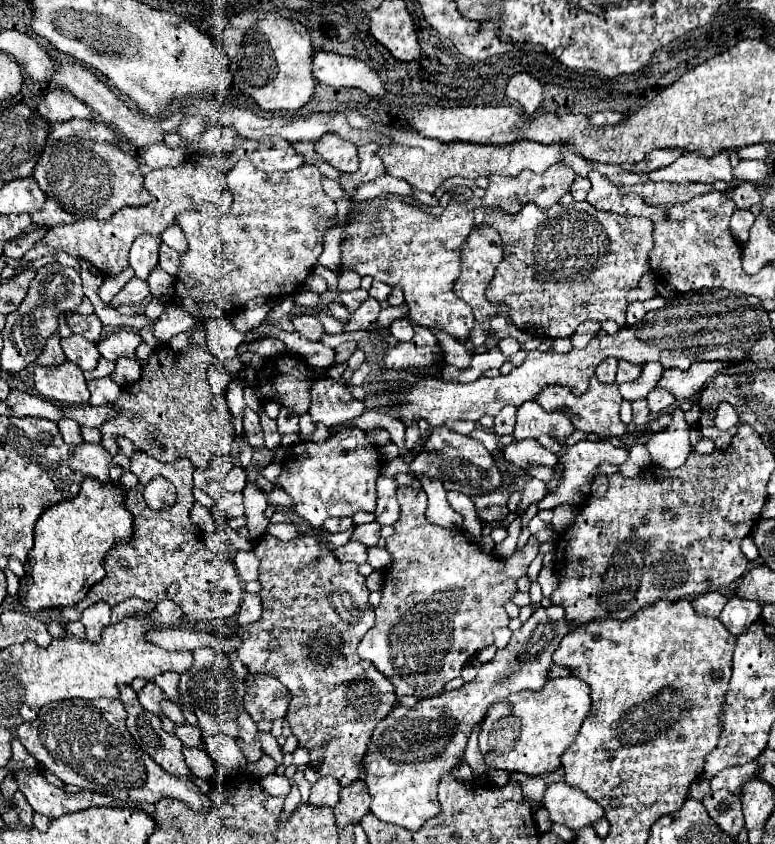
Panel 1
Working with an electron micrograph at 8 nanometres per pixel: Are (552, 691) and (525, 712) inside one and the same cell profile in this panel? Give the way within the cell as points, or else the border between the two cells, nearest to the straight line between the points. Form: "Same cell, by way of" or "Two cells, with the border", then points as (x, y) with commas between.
Same cell, by way of (549, 707)

